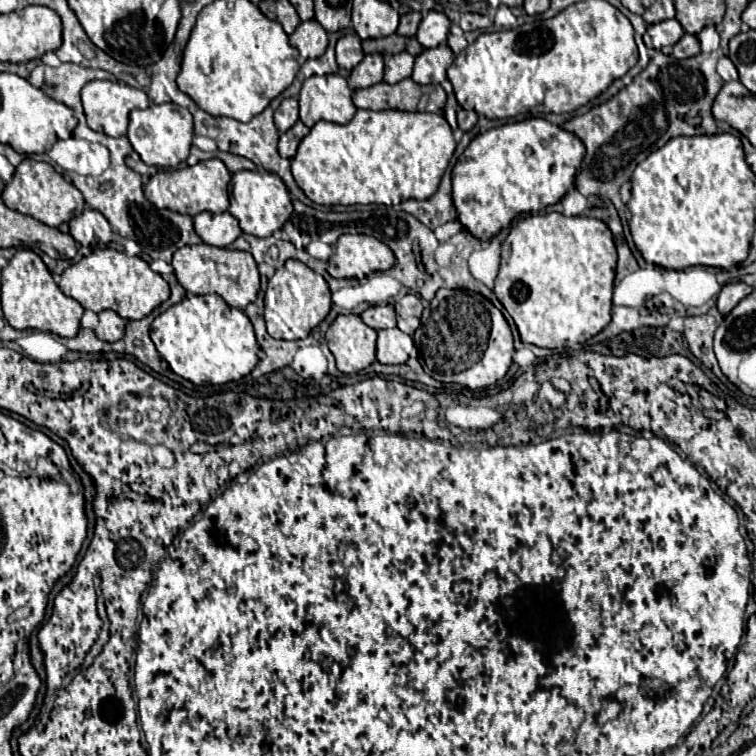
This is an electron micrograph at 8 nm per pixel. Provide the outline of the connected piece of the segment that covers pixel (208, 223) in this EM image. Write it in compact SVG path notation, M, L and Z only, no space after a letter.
M199 213L193 217L195 223L195 231L197 235L213 247L227 247L231 245L243 231L239 227L239 221L229 213Z

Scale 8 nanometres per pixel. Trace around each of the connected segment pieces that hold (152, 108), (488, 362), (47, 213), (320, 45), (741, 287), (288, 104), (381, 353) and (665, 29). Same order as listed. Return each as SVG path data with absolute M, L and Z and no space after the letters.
M175 103L149 105L147 109L135 109L131 111L127 137L133 149L139 153L139 157L147 165L173 169L189 157L189 149L193 141L193 117L185 107L179 107Z
M487 303L485 311L491 317L491 333L489 333L489 341L487 341L483 359L455 375L455 381L469 389L487 387L487 385L503 379L511 365L511 355L513 355L511 327L509 327L507 319L503 317L503 313L491 303Z
M29 157L23 159L21 165L15 169L15 175L7 183L1 197L9 209L15 209L23 215L31 215L49 227L59 227L61 223L71 221L79 213L83 213L83 207L85 207L83 195L73 183L65 181L63 175L59 175L49 163L35 161Z
M303 21L293 35L289 35L289 43L301 53L303 59L321 57L327 49L327 31L315 21Z
M727 283L721 293L719 293L719 299L717 299L717 309L721 315L727 315L745 295L749 295L753 289L745 283Z
M295 97L283 99L279 109L275 111L275 125L279 133L285 133L287 129L291 129L295 123L299 121L299 105Z
M381 329L377 337L377 361L385 365L401 365L409 359L413 339L401 329Z
M667 19L647 27L643 35L645 45L653 49L669 49L683 37L683 27L677 19Z

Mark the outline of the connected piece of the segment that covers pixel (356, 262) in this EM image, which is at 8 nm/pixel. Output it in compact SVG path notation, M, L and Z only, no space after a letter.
M341 235L333 255L329 259L327 271L337 279L361 279L375 271L387 271L395 263L395 255L391 253L391 249L369 235Z

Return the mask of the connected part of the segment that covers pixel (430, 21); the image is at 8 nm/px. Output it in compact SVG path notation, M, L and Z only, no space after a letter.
M429 11L425 13L425 17L421 19L419 23L419 31L417 31L417 41L423 45L423 47L437 47L441 43L447 41L447 35L449 35L449 27L451 27L451 21L445 13L439 13L439 11Z

